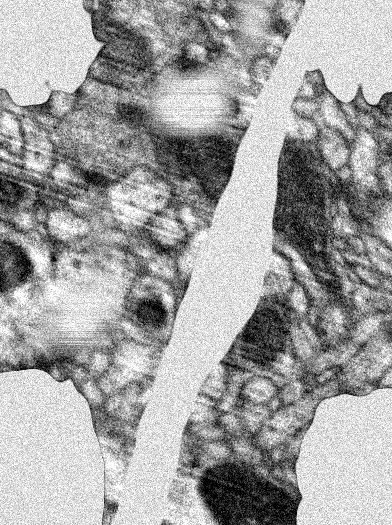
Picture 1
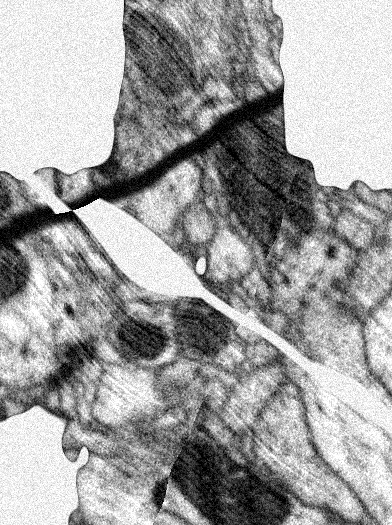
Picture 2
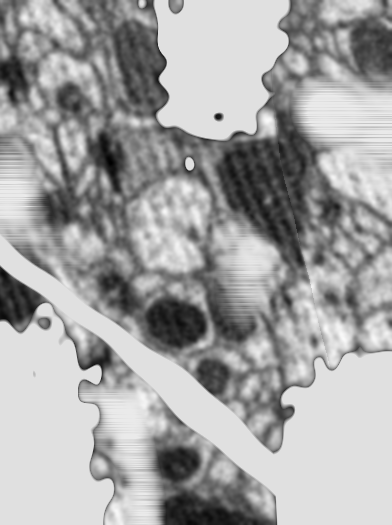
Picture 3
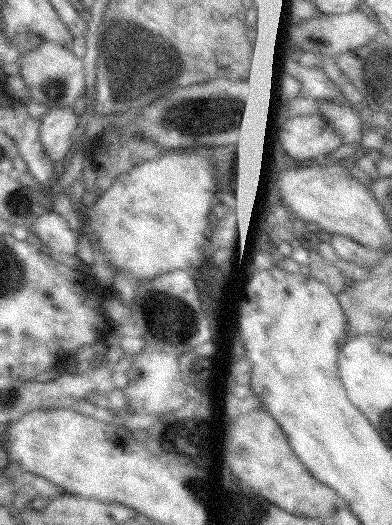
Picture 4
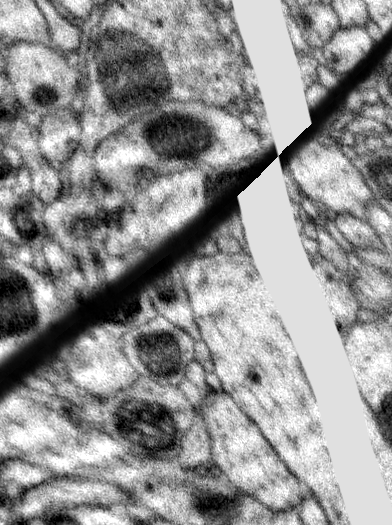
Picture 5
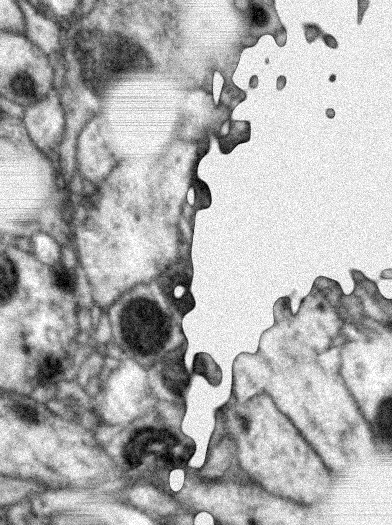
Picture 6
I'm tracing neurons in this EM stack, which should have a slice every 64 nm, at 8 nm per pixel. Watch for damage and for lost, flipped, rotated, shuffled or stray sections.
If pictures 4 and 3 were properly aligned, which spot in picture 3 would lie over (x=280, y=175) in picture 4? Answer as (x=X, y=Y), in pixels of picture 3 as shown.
(x=308, y=152)

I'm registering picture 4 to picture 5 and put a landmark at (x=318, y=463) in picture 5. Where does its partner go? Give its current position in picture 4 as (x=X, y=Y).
(x=346, y=466)

